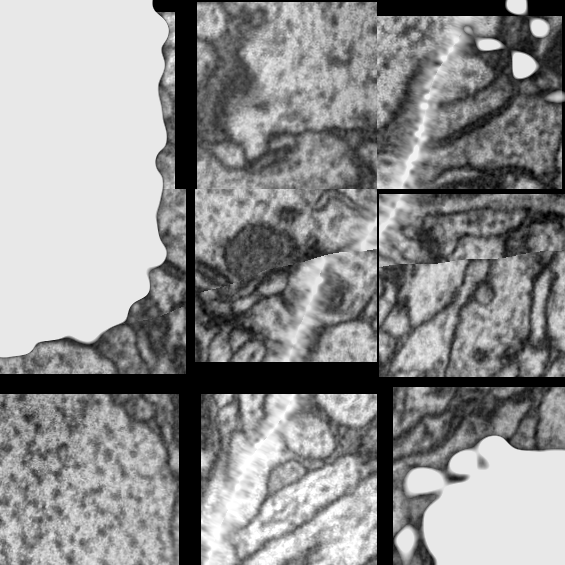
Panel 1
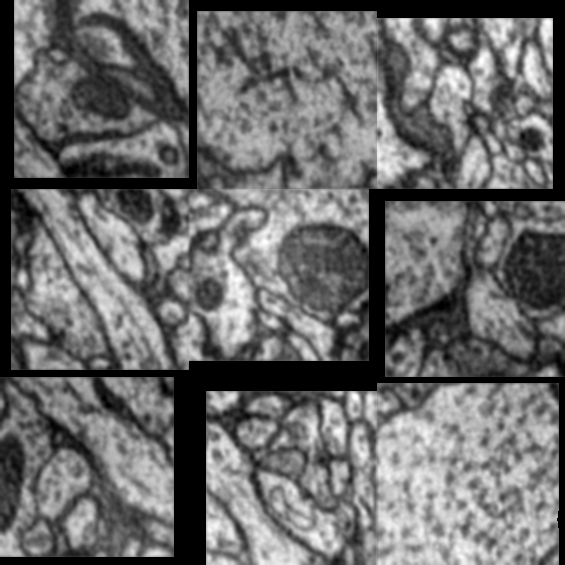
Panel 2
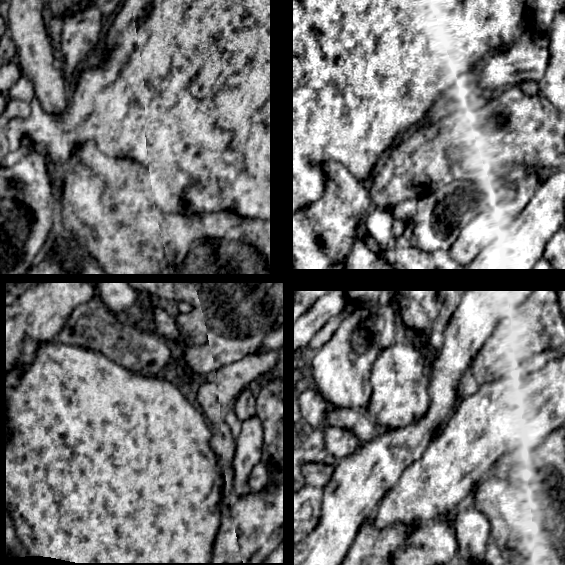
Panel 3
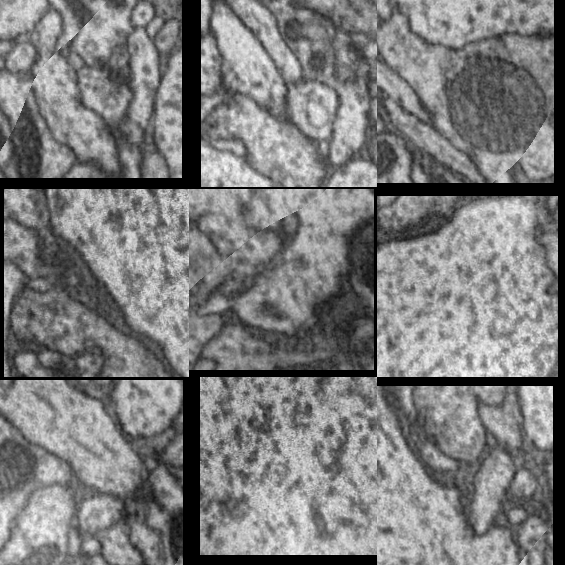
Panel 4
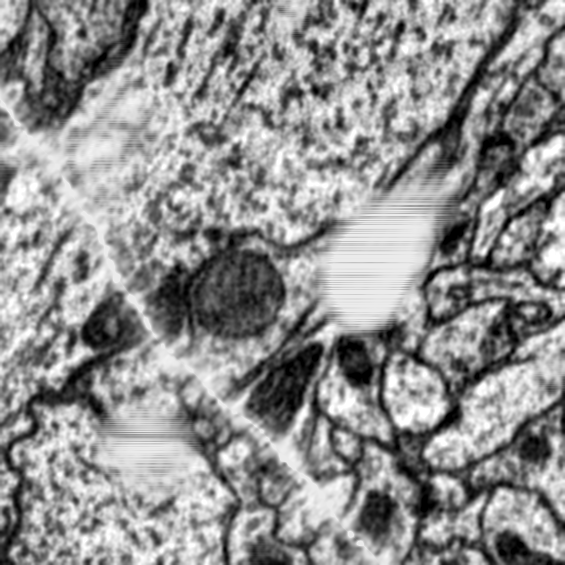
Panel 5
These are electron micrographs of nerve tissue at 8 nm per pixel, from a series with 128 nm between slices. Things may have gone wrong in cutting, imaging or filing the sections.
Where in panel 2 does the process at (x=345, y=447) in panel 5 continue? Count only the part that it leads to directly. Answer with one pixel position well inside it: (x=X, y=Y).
(x=253, y=433)

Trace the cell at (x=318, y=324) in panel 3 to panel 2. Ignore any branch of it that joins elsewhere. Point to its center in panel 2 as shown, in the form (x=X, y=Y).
(x=324, y=337)

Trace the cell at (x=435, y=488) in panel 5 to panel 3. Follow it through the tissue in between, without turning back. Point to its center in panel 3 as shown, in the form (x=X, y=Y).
(x=470, y=527)

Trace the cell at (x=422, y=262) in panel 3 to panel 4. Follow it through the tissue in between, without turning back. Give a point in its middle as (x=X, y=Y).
(x=299, y=94)

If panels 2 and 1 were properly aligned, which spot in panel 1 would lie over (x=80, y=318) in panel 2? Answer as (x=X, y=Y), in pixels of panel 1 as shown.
(x=475, y=342)

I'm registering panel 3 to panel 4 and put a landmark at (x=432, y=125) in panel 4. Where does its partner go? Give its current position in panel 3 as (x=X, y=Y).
(x=308, y=322)

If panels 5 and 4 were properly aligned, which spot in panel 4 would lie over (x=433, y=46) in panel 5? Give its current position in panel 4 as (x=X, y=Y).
(x=129, y=241)

